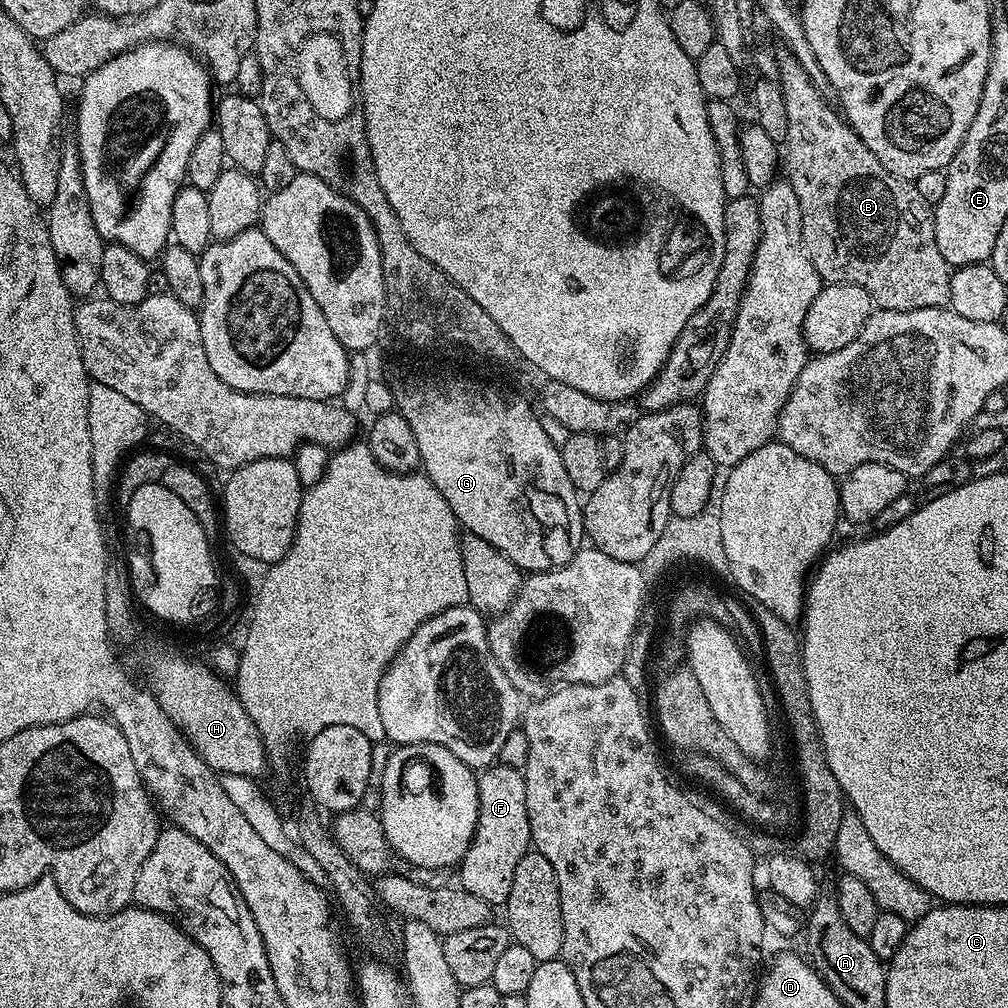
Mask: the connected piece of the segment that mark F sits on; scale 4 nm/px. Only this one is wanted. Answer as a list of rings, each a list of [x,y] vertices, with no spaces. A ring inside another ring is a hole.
[[[497,762],[479,773],[476,785],[478,822],[474,838],[458,865],[458,884],[470,894],[482,898],[482,902],[504,906],[510,898],[510,886],[514,886],[514,869],[529,852],[532,843],[530,818],[526,814],[524,773],[521,769]]]

